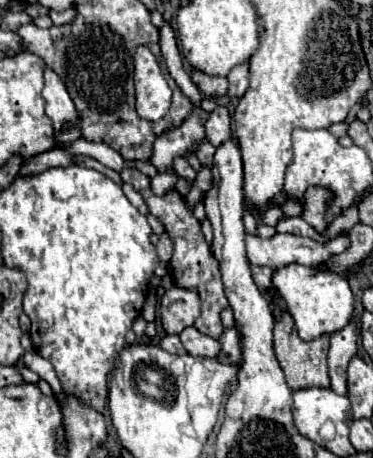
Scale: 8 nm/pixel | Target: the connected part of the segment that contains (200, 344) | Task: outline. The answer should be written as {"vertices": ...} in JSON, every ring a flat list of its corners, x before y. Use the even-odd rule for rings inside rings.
{"vertices":[[189,326,185,328,181,334,179,334,185,350,191,354,191,356,207,356,207,358,213,358,217,356,219,352,219,342,215,338,209,338,205,334,201,334,197,328]]}

